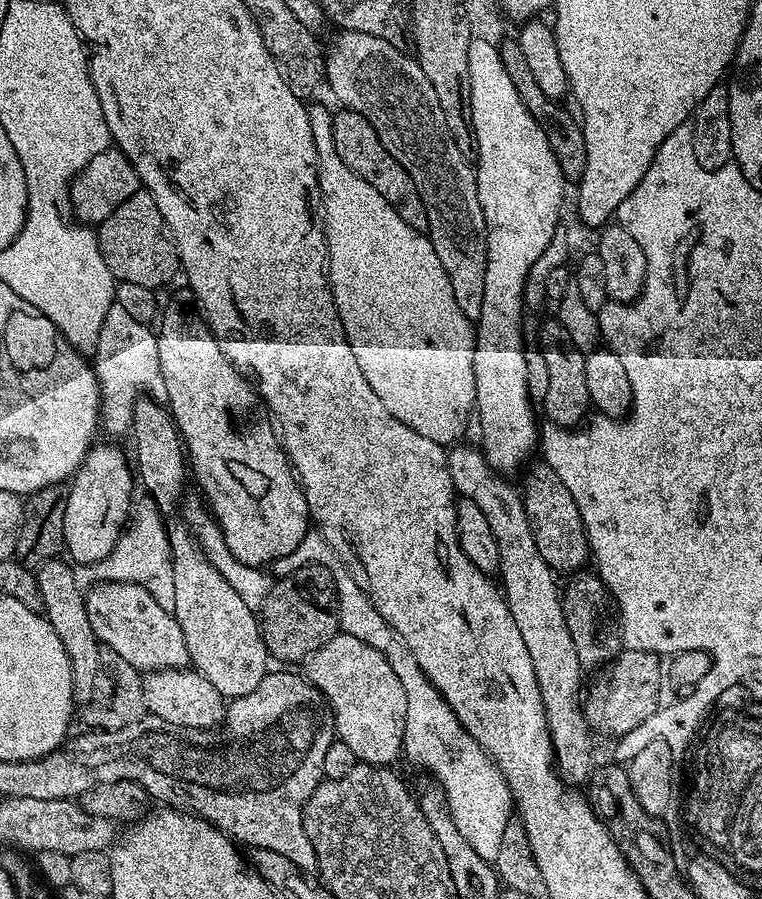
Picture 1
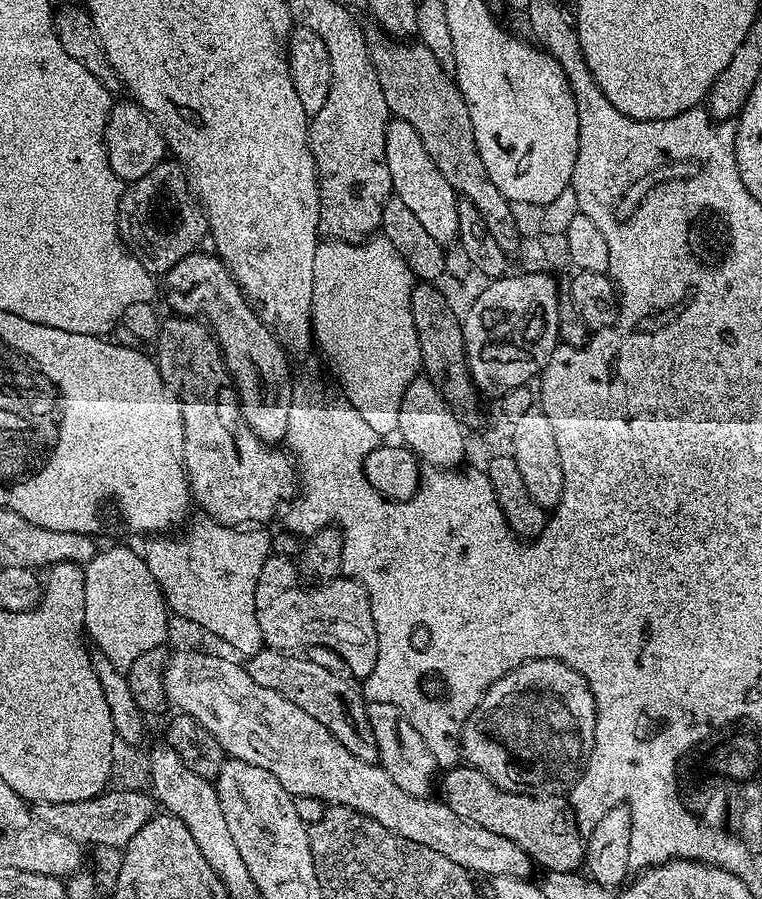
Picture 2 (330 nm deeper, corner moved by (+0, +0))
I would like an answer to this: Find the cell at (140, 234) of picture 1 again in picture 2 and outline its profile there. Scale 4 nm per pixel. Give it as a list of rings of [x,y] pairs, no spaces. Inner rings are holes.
[[[172,158],[161,160],[150,174],[131,181],[121,191],[116,225],[121,244],[153,274],[167,274],[182,258],[197,251],[209,235],[208,220],[188,186],[188,175]]]

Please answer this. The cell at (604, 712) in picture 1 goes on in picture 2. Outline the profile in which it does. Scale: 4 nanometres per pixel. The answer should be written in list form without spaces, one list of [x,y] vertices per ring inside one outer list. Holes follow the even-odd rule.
[[[528,660],[525,664],[520,664],[516,668],[507,669],[502,678],[496,679],[484,691],[484,697],[480,699],[475,710],[464,721],[464,728],[460,732],[462,760],[465,765],[476,768],[486,778],[490,778],[490,782],[494,782],[494,786],[498,786],[502,792],[510,792],[516,789],[523,790],[530,796],[560,798],[565,794],[571,793],[573,786],[580,781],[580,776],[584,773],[584,767],[588,764],[592,747],[596,741],[594,738],[595,721],[596,707],[594,706],[594,698],[590,694],[590,686],[586,682],[586,678],[582,678],[582,674],[578,674],[576,670],[570,666],[566,666],[561,660]]]

